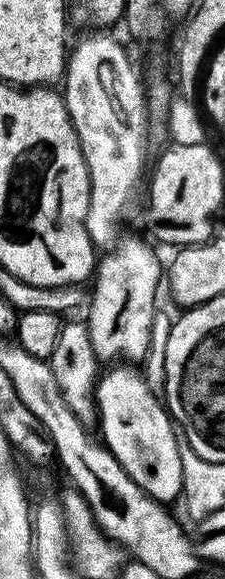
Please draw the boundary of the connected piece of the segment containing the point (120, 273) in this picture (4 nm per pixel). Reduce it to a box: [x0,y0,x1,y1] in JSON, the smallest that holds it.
[87,238,163,360]

